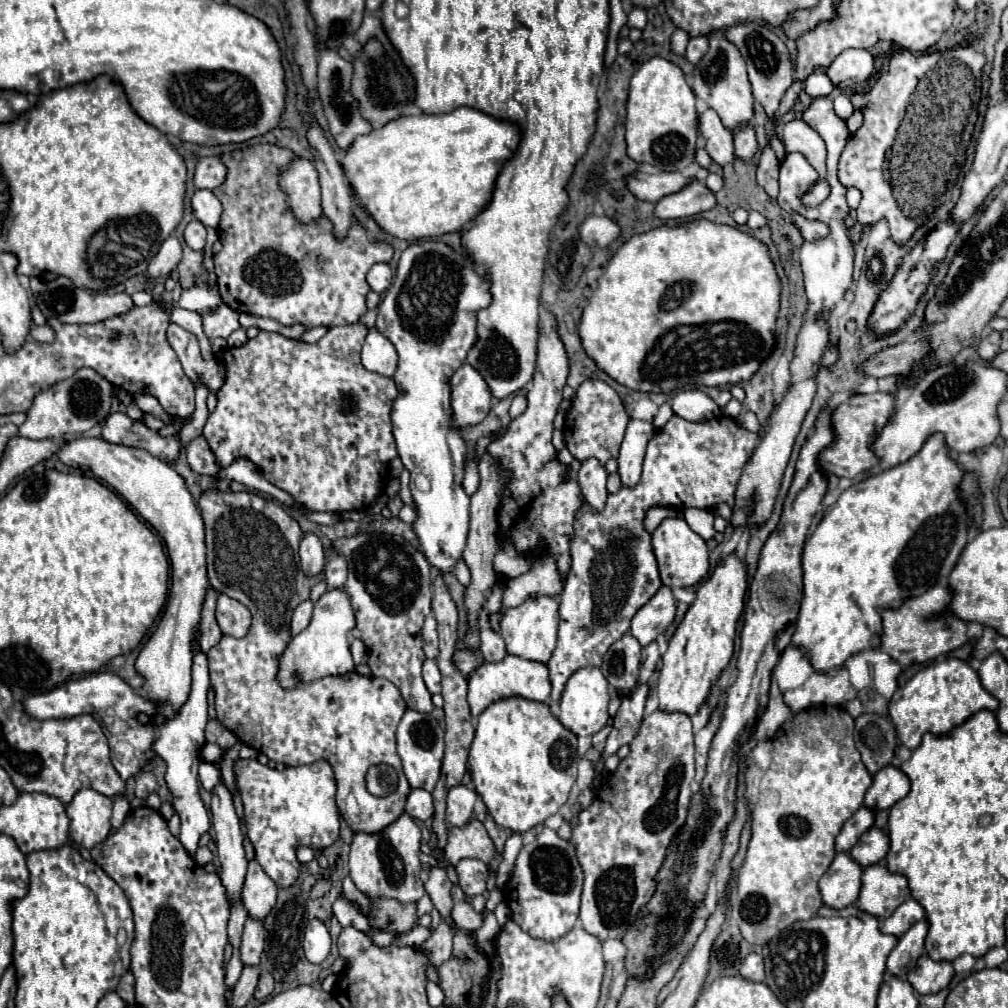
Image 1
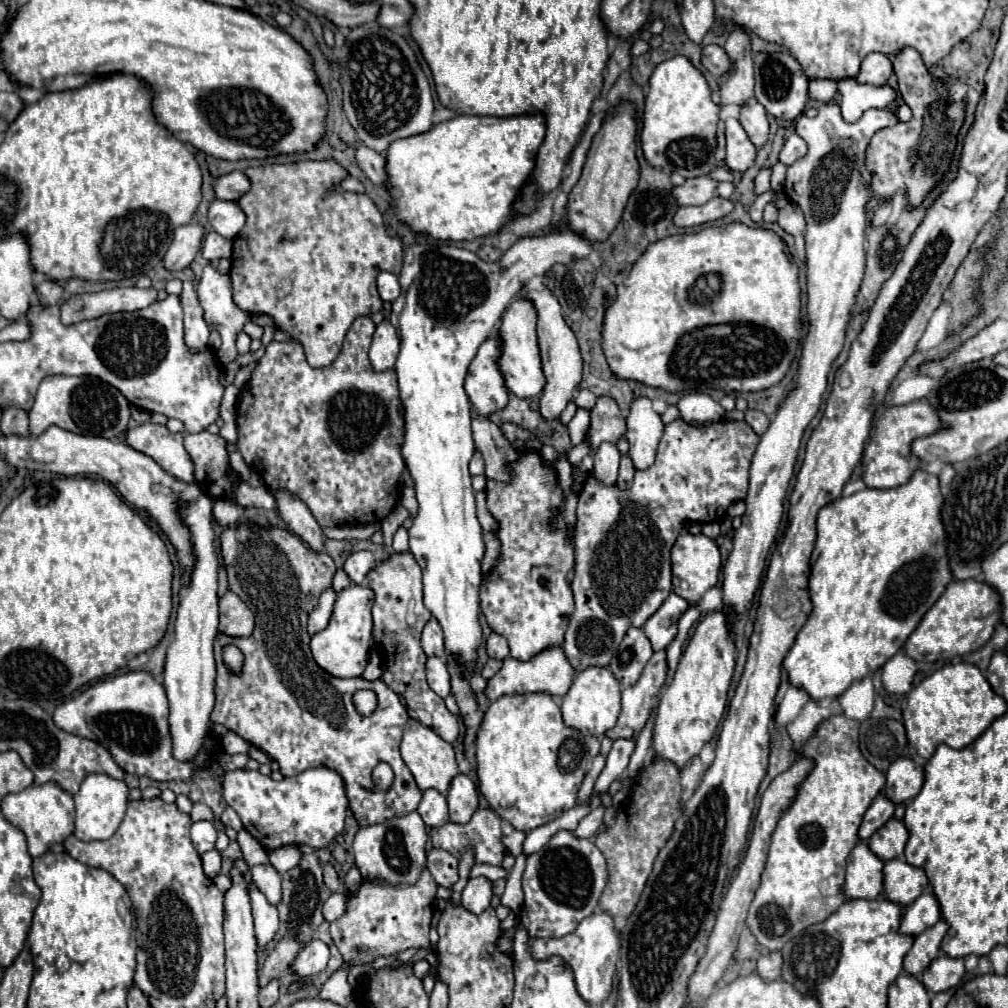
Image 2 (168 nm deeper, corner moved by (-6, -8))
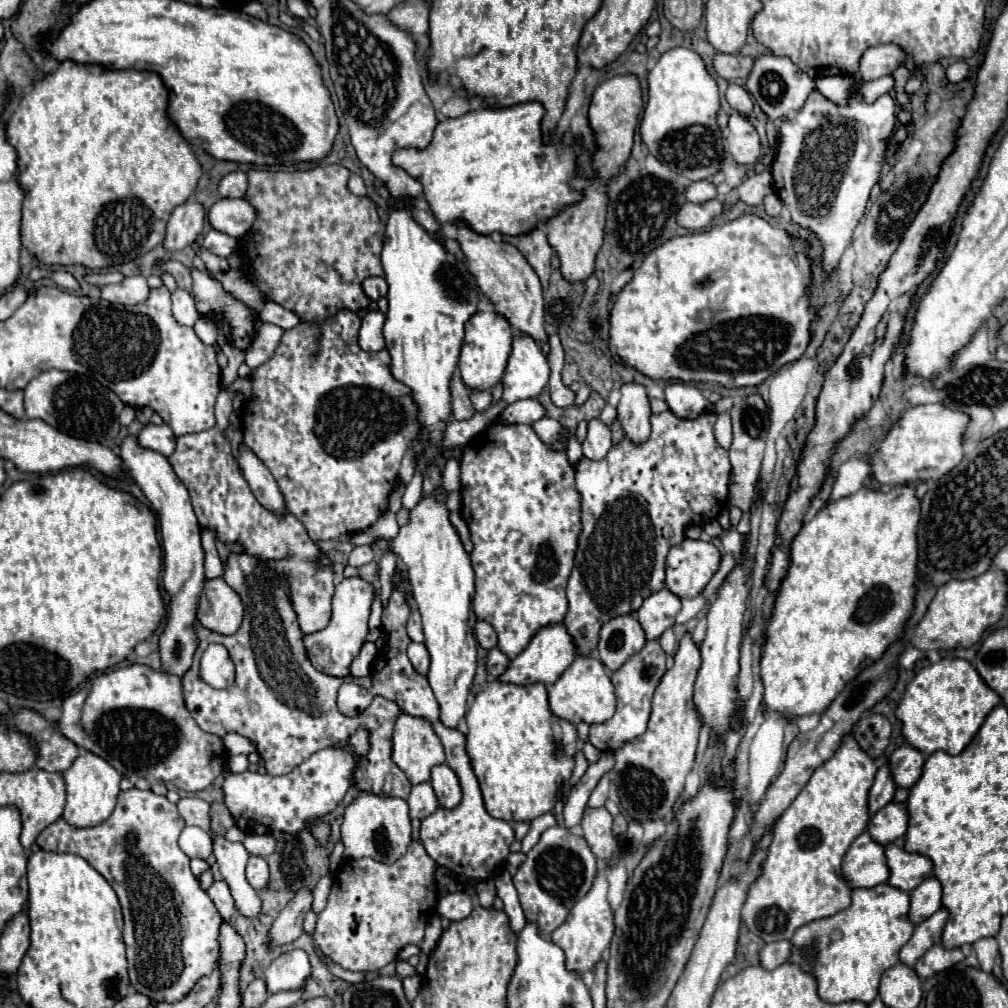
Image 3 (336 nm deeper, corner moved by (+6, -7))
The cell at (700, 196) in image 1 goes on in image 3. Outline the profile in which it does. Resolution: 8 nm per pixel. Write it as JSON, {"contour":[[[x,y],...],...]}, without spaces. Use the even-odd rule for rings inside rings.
{"contour":[[[709,200],[703,204],[691,204],[685,202],[685,206],[681,206],[681,210],[677,212],[677,224],[689,230],[703,230],[705,226],[709,226],[709,222],[723,214],[725,206],[721,200]]]}

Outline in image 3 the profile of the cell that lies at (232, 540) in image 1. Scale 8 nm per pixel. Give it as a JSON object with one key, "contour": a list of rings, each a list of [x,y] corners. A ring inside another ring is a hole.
{"contour":[[[231,552],[227,556],[223,578],[239,594],[247,616],[233,636],[221,636],[215,632],[203,634],[203,628],[195,624],[199,646],[191,670],[183,676],[183,694],[185,706],[197,726],[217,736],[237,732],[249,738],[263,758],[267,772],[273,776],[289,774],[295,766],[323,748],[347,748],[353,732],[365,728],[369,732],[369,752],[361,756],[353,770],[353,786],[359,792],[393,794],[395,780],[395,796],[407,800],[411,784],[391,760],[391,732],[401,714],[399,706],[383,696],[375,696],[367,712],[361,716],[343,716],[335,704],[337,688],[345,682],[371,686],[371,678],[335,678],[311,666],[303,648],[303,632],[297,626],[297,614],[289,602],[287,580],[275,574],[265,562],[245,552]],[[211,642],[223,644],[235,660],[235,682],[231,688],[215,690],[199,676],[201,654]]]}

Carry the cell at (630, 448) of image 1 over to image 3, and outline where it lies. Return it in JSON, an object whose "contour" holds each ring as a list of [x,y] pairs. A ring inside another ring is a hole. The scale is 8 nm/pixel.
{"contour":[[[623,384],[617,404],[617,420],[633,444],[643,444],[651,434],[651,410],[645,388],[639,384]]]}

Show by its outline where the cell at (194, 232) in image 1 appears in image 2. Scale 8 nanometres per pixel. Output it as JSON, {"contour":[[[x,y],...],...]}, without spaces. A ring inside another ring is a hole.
{"contour":[[[211,231],[203,239],[203,257],[209,261],[229,259],[233,253],[233,241],[227,237],[221,237],[219,233]]]}

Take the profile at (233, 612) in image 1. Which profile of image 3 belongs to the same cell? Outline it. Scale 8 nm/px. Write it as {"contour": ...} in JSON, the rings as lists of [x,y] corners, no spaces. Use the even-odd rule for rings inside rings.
{"contour":[[[223,578],[207,580],[199,598],[197,620],[201,626],[219,632],[235,634],[243,620],[243,604],[239,596],[223,582]]]}

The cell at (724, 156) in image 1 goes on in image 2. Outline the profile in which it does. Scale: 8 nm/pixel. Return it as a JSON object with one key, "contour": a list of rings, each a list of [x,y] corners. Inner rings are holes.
{"contour":[[[727,119],[727,165],[731,171],[747,171],[755,163],[757,149],[737,119]]]}

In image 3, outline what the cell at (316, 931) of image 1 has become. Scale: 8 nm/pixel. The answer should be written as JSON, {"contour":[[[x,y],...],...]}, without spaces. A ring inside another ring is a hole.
{"contour":[[[305,950],[283,952],[265,970],[267,990],[271,994],[281,992],[281,990],[297,990],[303,986],[309,974],[311,974],[311,964],[309,964],[309,956]]]}

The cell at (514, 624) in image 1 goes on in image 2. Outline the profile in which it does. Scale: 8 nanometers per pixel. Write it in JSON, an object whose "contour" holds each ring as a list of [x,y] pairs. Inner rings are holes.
{"contour":[[[535,449],[521,451],[521,455],[509,463],[509,473],[511,479],[507,483],[487,479],[485,487],[487,509],[499,523],[495,535],[501,543],[501,555],[497,557],[497,563],[489,569],[485,583],[481,583],[481,611],[489,627],[511,643],[511,657],[525,661],[545,647],[563,643],[563,635],[573,613],[569,573],[575,567],[575,545],[573,535],[569,535],[567,523],[563,519],[565,497],[559,487],[557,473],[541,459],[541,453]]]}

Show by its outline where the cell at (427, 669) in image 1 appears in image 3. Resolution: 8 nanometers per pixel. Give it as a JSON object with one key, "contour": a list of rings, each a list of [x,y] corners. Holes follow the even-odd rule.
{"contour":[[[411,642],[407,654],[409,654],[409,660],[411,660],[413,668],[415,668],[419,674],[427,676],[427,672],[429,672],[429,652],[427,652],[427,648],[425,648],[423,644]]]}

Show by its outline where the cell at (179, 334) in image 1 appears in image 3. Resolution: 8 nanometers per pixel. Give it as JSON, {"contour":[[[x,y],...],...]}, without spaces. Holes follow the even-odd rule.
{"contour":[[[177,288],[171,294],[171,302],[173,302],[173,316],[175,316],[175,320],[181,322],[181,326],[189,326],[191,328],[197,322],[197,318],[199,318],[199,312],[195,308],[193,298],[185,290]]]}

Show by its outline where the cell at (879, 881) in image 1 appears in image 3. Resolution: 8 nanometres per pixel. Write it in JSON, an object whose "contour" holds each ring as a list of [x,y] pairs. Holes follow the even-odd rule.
{"contour":[[[899,842],[889,844],[885,848],[885,858],[887,858],[887,866],[889,866],[887,884],[891,884],[893,888],[903,890],[903,892],[911,892],[915,886],[919,886],[923,880],[927,880],[933,872],[929,858],[905,852]]]}

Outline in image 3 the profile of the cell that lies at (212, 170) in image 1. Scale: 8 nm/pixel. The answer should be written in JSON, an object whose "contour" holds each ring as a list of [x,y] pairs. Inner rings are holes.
{"contour":[[[229,172],[221,182],[219,182],[219,194],[223,198],[243,198],[245,194],[245,172]]]}

